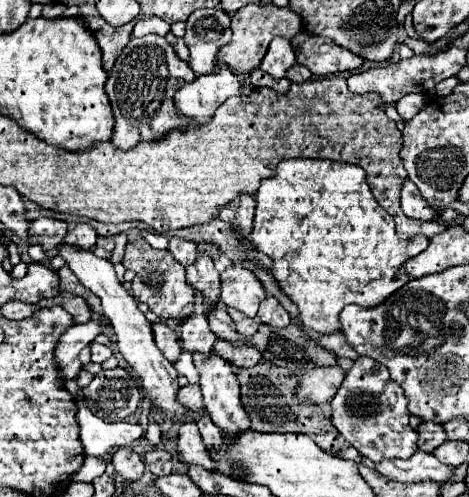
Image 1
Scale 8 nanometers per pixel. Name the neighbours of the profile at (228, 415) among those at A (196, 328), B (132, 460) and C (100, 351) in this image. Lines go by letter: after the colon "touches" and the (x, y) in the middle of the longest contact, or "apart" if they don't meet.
A: touches (202, 353)
B: apart
C: apart

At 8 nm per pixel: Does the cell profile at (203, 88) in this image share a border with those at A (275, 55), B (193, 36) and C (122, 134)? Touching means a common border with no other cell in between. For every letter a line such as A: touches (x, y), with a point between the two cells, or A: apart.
A: apart
B: touches (207, 73)
C: touches (175, 101)

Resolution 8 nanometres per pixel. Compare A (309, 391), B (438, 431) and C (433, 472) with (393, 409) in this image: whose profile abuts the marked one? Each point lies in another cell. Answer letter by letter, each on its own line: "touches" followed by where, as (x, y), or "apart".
A: touches (338, 388)
B: touches (417, 440)
C: touches (397, 458)

